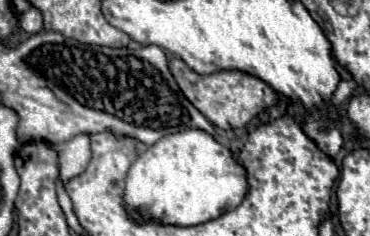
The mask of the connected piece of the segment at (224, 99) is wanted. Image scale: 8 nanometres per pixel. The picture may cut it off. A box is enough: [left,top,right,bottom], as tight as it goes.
[169,58,279,130]

